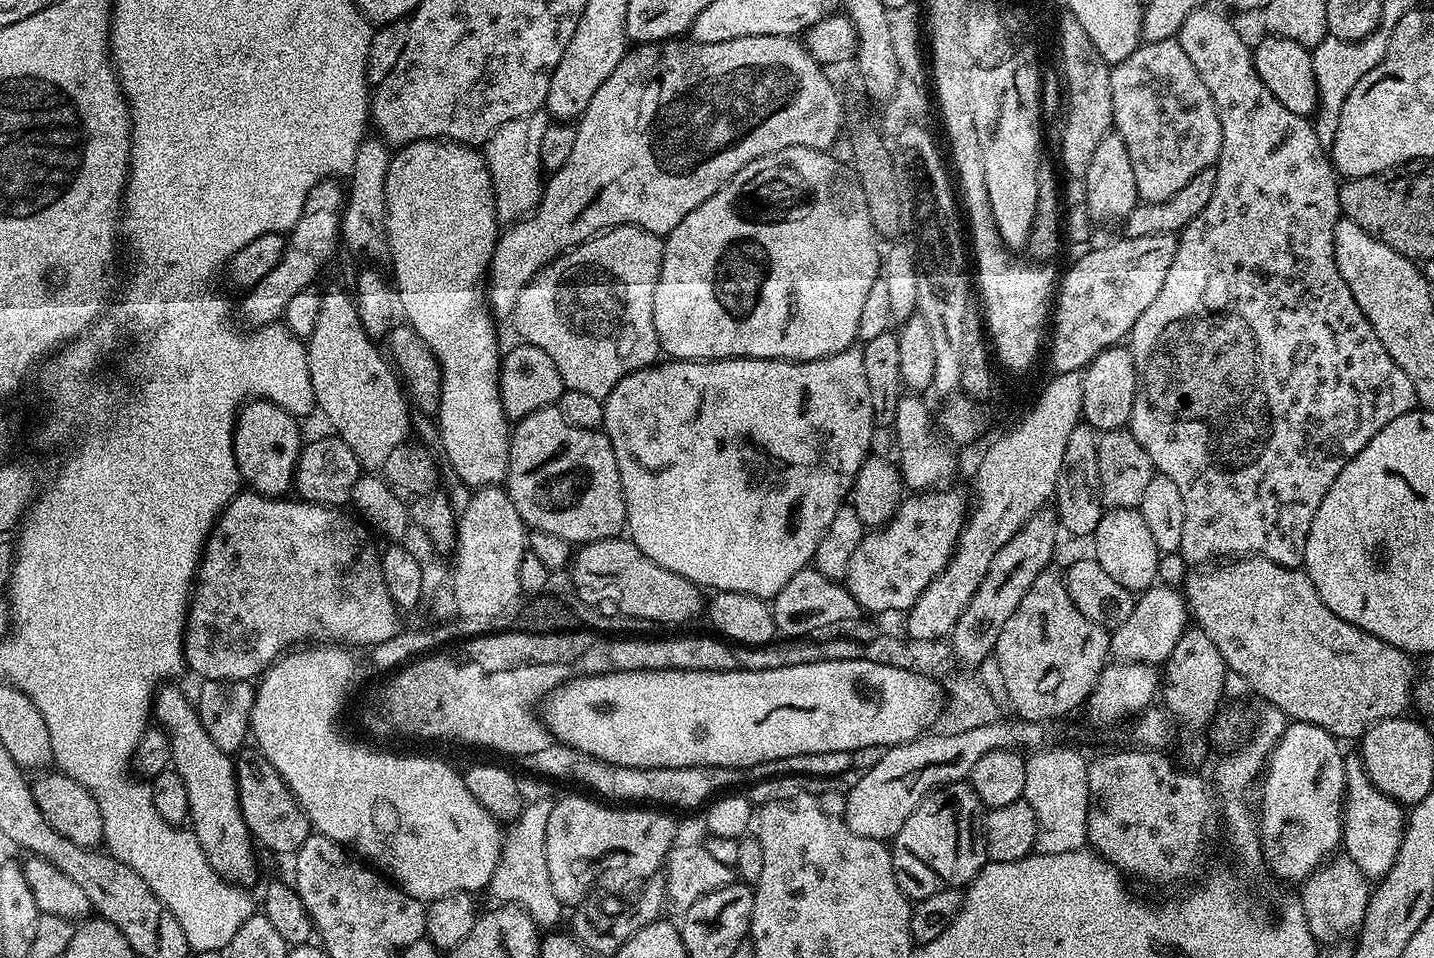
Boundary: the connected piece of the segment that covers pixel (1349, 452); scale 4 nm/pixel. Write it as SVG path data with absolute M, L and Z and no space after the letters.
M1207 6L1198 7L1184 19L1178 33L1182 50L1186 50L1186 58L1190 58L1190 62L1194 62L1194 70L1198 70L1198 75L1201 76L1202 82L1206 82L1206 90L1210 90L1210 98L1214 98L1224 141L1220 147L1220 159L1214 165L1216 169L1214 194L1210 198L1210 202L1200 219L1191 220L1179 233L1176 241L1174 262L1170 262L1170 270L1166 274L1166 282L1162 282L1162 290L1158 290L1158 298L1154 298L1154 302L1150 302L1150 306L1146 306L1146 310L1137 318L1136 324L1132 327L1130 333L1130 339L1132 339L1130 347L1132 349L1132 357L1134 358L1134 366L1136 367L1136 401L1132 407L1130 431L1134 438L1138 438L1142 450L1146 450L1146 454L1150 454L1150 462L1153 469L1159 475L1170 478L1170 482L1174 482L1174 486L1178 486L1178 491L1182 494L1182 506L1186 506L1186 522L1182 522L1182 546L1180 547L1179 555L1181 557L1184 556L1186 563L1192 564L1188 566L1203 565L1205 563L1203 560L1207 556L1216 556L1219 552L1236 552L1244 544L1245 549L1243 551L1245 553L1265 556L1266 559L1278 562L1287 568L1300 568L1304 562L1304 547L1306 546L1306 538L1310 534L1310 526L1314 522L1314 514L1318 510L1318 506L1322 506L1322 498L1326 498L1330 486L1334 486L1334 478L1338 478L1338 474L1342 474L1344 467L1368 445L1370 438L1374 438L1374 434L1378 434L1378 430L1382 430L1382 426L1394 422L1394 418L1413 411L1417 407L1416 395L1414 394L1414 386L1410 382L1410 378L1406 378L1406 374L1394 362L1394 358L1390 358L1386 346L1382 346L1378 334L1374 334L1370 322L1362 314L1358 302L1354 302L1354 294L1350 294L1350 286L1346 286L1346 282L1336 265L1334 229L1336 229L1337 222L1342 219L1338 173L1332 167L1332 161L1325 145L1324 148L1320 145L1319 134L1312 129L1311 123L1313 121L1286 110L1286 106L1282 106L1282 102L1278 102L1278 98L1271 92L1266 82L1262 82L1262 78L1258 74L1254 52L1250 44L1248 48L1247 42L1236 33L1235 26L1223 16L1225 13L1223 11L1220 12L1215 12L1214 9L1207 8Z

